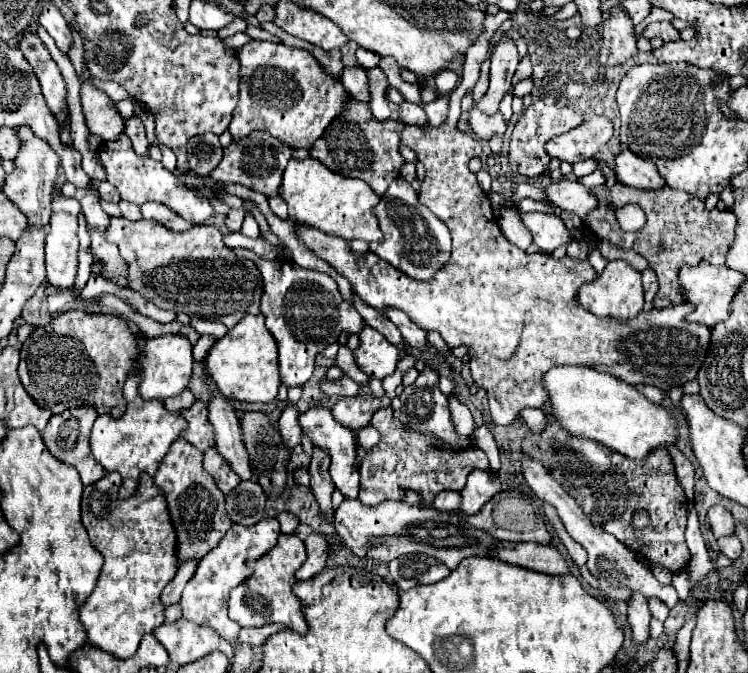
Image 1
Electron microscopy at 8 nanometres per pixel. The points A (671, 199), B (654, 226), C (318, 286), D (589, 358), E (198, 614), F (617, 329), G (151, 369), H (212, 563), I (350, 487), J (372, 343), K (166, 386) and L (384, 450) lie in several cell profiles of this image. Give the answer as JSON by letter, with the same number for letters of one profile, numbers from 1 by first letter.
{"A":1,"B":1,"C":2,"D":3,"E":4,"F":3,"G":5,"H":4,"I":6,"J":7,"K":5,"L":8}

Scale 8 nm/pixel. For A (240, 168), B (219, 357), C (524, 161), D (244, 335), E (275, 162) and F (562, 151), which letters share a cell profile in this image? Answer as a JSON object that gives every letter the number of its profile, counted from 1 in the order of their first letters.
{"A":1,"B":2,"C":3,"D":2,"E":1,"F":4}

